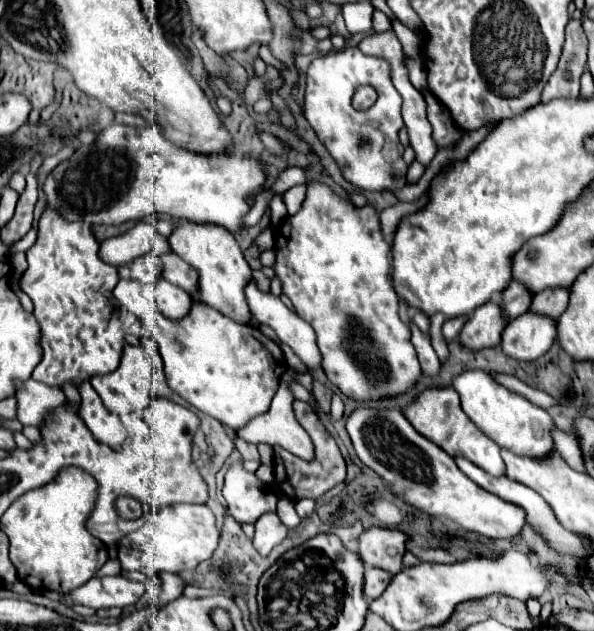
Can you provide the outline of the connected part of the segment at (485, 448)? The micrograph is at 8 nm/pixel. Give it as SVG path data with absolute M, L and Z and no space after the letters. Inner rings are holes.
M434 386L434 388L424 390L422 394L416 396L414 404L406 406L402 412L408 418L408 422L412 422L412 426L422 436L436 442L450 456L454 456L454 458L464 456L492 476L504 474L504 462L500 458L500 446L496 446L496 442L492 442L486 434L482 434L474 426L474 422L464 414L464 410L460 408L460 398L452 386L442 386L442 388Z

